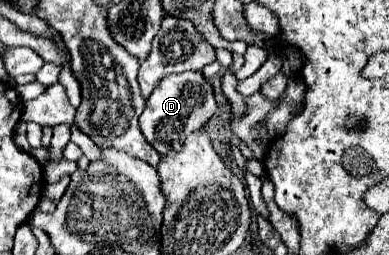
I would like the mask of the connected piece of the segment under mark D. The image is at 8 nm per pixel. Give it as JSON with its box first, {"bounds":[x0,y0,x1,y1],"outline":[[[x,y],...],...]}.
{"bounds":[139,71,215,155],"outline":[[[185,71],[179,75],[163,77],[159,81],[151,97],[147,99],[147,107],[139,117],[139,125],[149,145],[157,153],[167,155],[169,151],[181,151],[187,135],[205,127],[205,123],[213,117],[213,113],[215,113],[215,99],[207,79],[197,71]]]}

